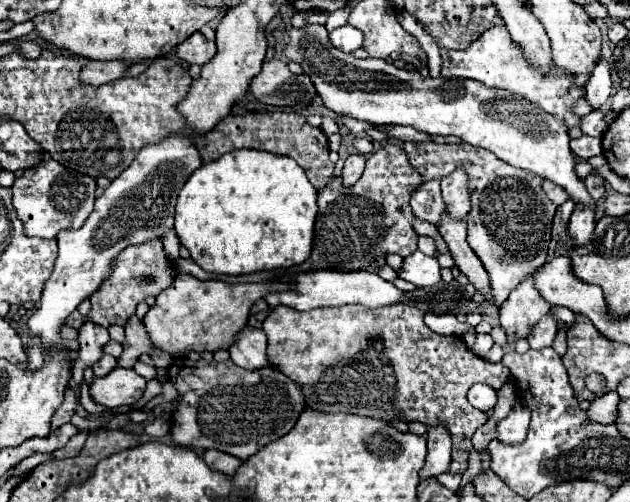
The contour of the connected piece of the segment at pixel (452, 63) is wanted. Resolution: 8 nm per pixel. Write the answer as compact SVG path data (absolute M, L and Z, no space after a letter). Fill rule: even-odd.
M492 28L492 30L484 32L474 44L470 44L468 50L462 50L462 52L440 48L440 56L442 56L440 74L444 78L472 78L490 88L504 88L514 94L522 92L522 96L526 100L542 106L544 112L566 120L568 128L580 124L580 116L576 116L572 112L572 104L584 96L584 90L576 88L572 84L570 76L566 76L566 72L558 72L558 68L554 68L554 66L552 66L550 76L540 76L540 72L534 72L534 68L530 68L530 64L526 66L522 52L510 40L510 34L506 32L506 28Z

